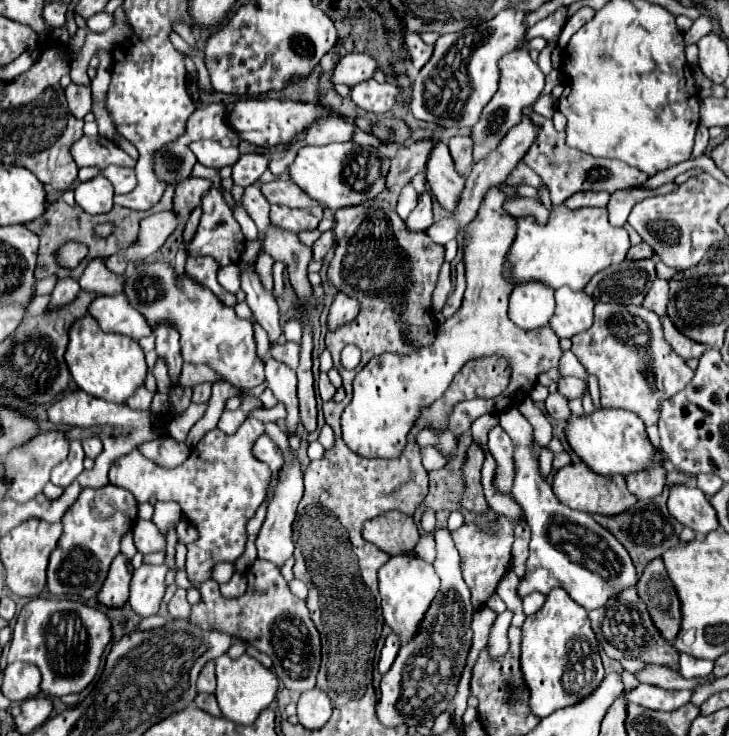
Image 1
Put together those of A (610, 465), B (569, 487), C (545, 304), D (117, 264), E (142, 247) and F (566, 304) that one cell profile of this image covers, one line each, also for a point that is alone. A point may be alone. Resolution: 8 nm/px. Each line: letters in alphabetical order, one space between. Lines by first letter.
A
B
C
D E
F

